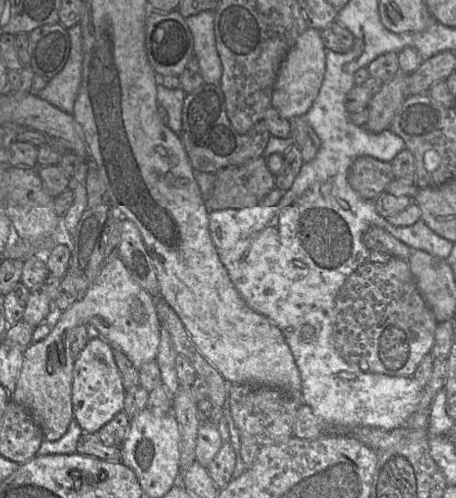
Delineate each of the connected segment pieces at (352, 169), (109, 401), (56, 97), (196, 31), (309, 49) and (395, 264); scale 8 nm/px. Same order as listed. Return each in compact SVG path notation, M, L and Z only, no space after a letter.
M358 156L348 169L347 180L360 197L374 200L394 180L392 165L371 156Z
M103 338L90 339L74 363L72 375L72 410L84 433L97 432L123 411L126 391L115 363L111 345Z
M79 24L67 28L70 36L70 54L63 69L36 95L64 112L73 113L82 81L82 34Z
M205 10L185 18L193 38L193 55L199 64L198 73L205 84L220 86L222 64L216 48L215 11Z
M308 28L285 56L278 69L274 85L271 107L286 119L304 116L316 99L325 73L326 48L320 31Z
M392 257L383 266L376 266L370 262L366 262L360 265L345 281L341 289L339 290L334 306L334 330L333 340L334 346L340 356L349 364L357 365L362 371L375 374L384 374L394 377L412 377L418 365L421 363L425 355L429 354L435 340L435 330L437 327L437 320L422 297L415 278L410 271L408 262L399 258Z

